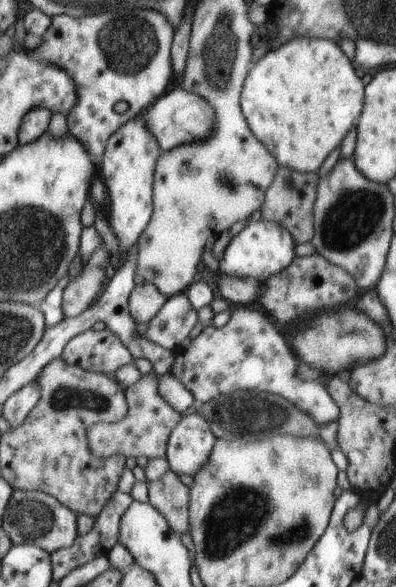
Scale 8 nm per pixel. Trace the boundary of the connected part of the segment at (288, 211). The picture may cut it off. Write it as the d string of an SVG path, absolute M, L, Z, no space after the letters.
M278 166L260 206L261 222L274 222L285 227L291 233L296 245L311 243L314 235L314 206L319 179L318 173L299 172L287 166Z

